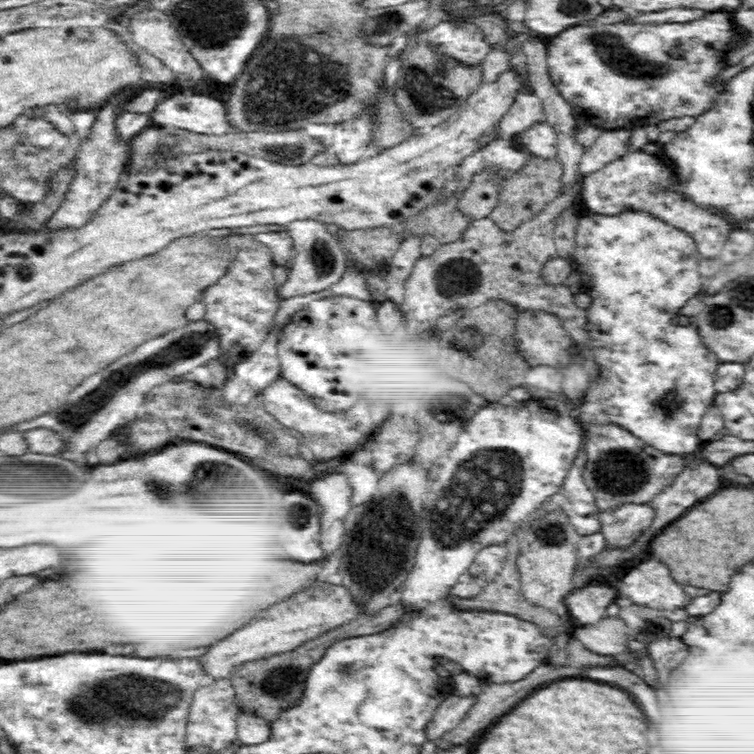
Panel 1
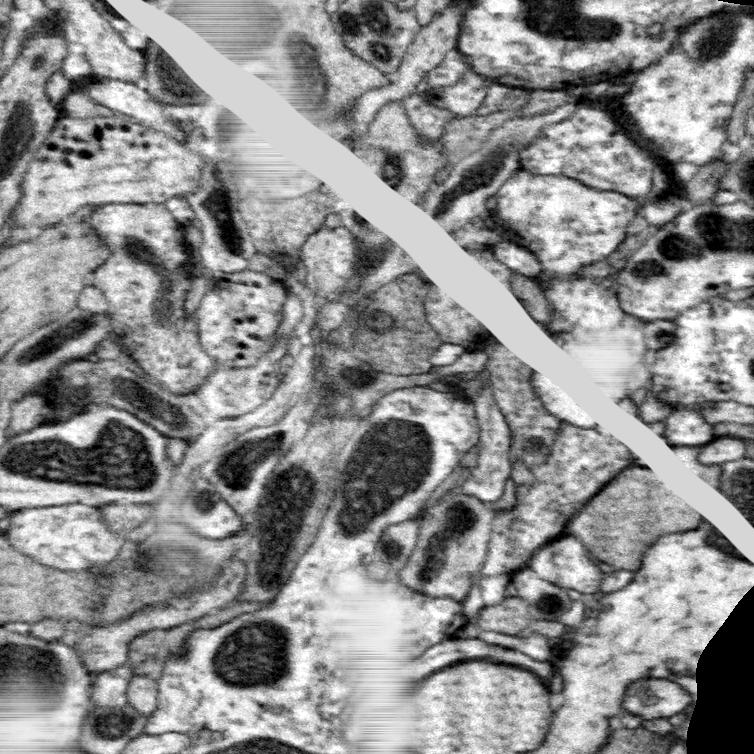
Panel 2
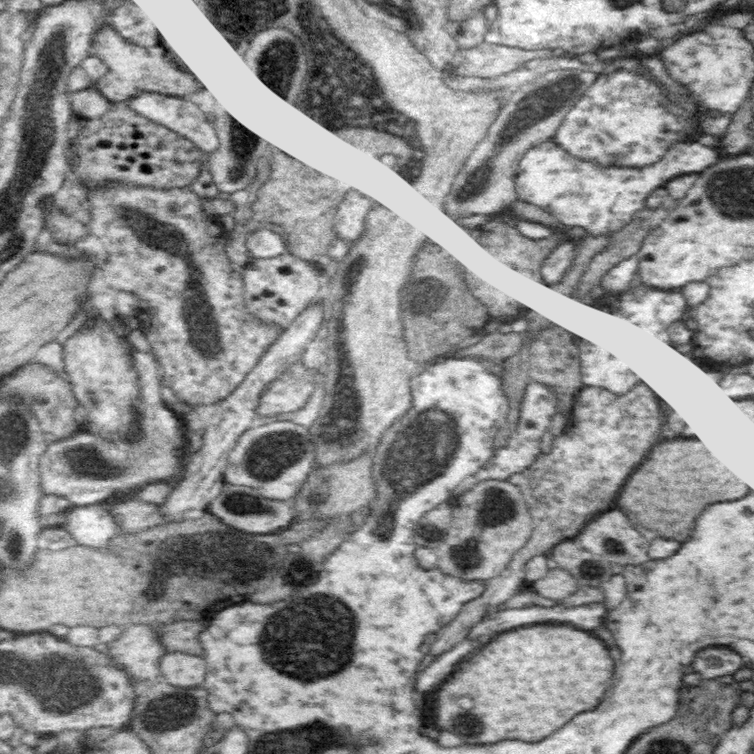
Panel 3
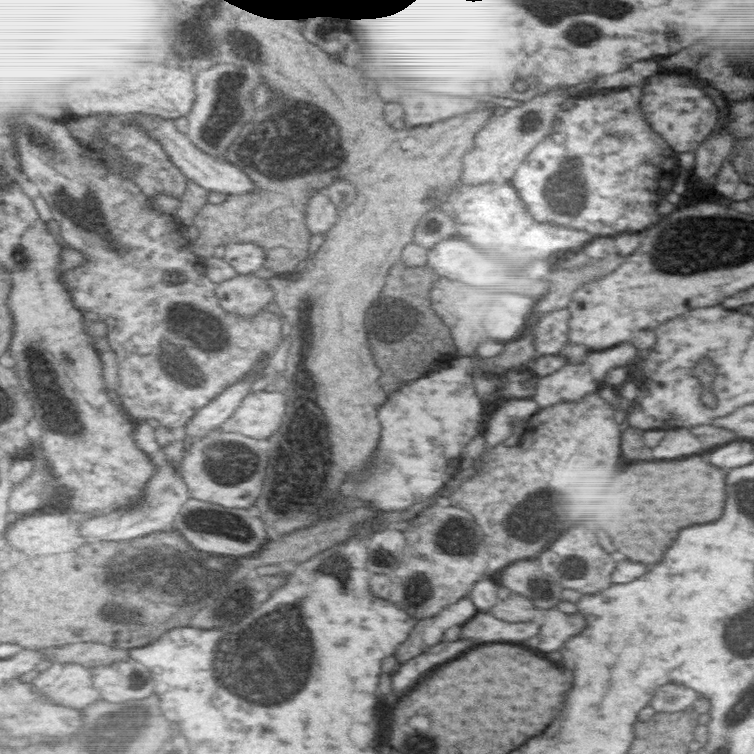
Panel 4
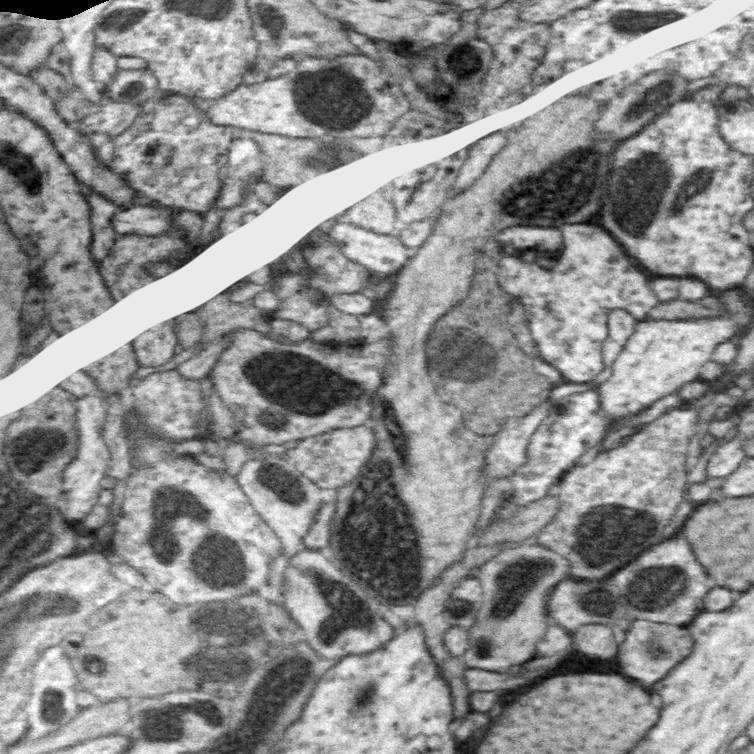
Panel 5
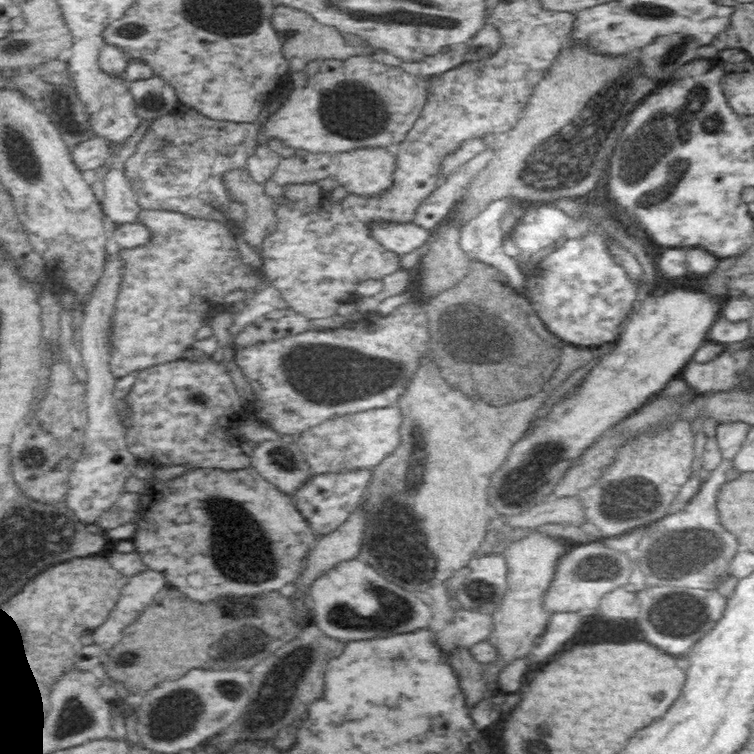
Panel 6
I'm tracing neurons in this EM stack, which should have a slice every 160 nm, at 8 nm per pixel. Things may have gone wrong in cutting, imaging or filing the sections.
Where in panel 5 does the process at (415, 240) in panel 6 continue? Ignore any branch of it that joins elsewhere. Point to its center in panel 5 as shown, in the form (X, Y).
(383, 253)

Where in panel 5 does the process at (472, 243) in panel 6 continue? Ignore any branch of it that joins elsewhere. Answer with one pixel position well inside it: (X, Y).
(547, 240)

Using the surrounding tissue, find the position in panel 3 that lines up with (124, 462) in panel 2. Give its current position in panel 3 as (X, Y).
(161, 460)

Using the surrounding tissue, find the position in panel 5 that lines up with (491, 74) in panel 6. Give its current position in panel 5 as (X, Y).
(480, 80)

